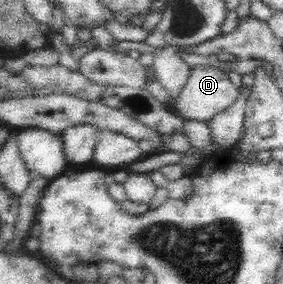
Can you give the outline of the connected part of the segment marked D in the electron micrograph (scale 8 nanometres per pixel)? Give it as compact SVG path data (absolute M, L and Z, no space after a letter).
M216 58L216 62L198 62L194 66L189 66L188 78L180 88L180 92L170 98L169 105L166 108L172 114L184 118L186 121L191 120L208 120L222 112L227 106L230 106L240 95L238 88L230 80L228 72L232 70L229 68L228 61Z

